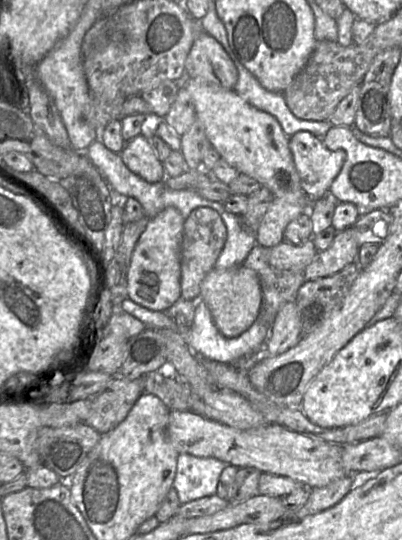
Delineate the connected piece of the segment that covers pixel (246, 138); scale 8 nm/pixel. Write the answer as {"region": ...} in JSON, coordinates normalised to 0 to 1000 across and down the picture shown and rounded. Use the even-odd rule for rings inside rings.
{"region":[[[460,143],[450,159],[460,159],[485,196],[488,217],[505,228],[522,269],[550,293],[582,309],[597,322],[639,333],[679,359],[679,370],[659,394],[634,433],[637,452],[652,457],[682,457],[704,446],[714,417],[754,394],[766,394],[776,372],[749,346],[719,270],[721,254],[709,248],[694,224],[674,211],[644,204],[609,187],[585,167],[530,161],[480,144]]]}

